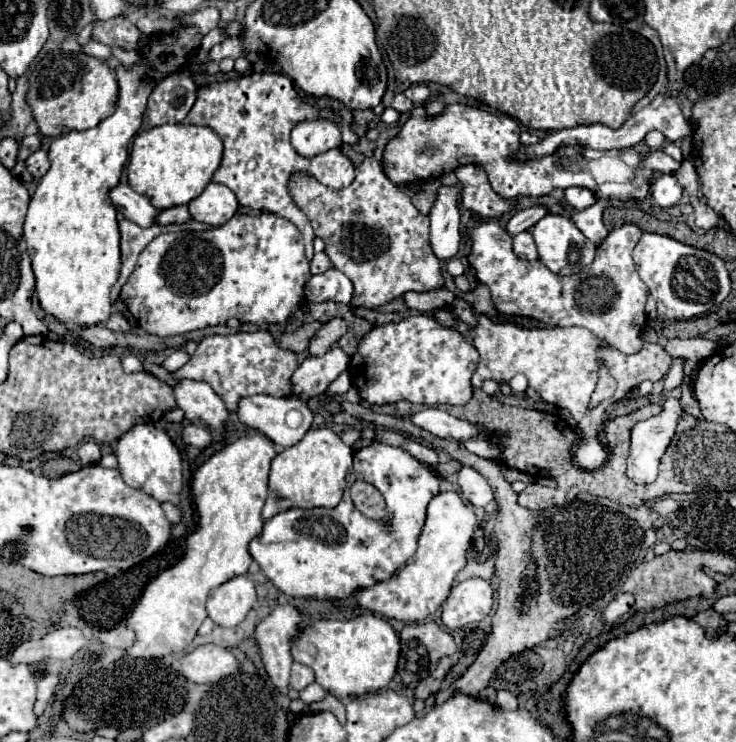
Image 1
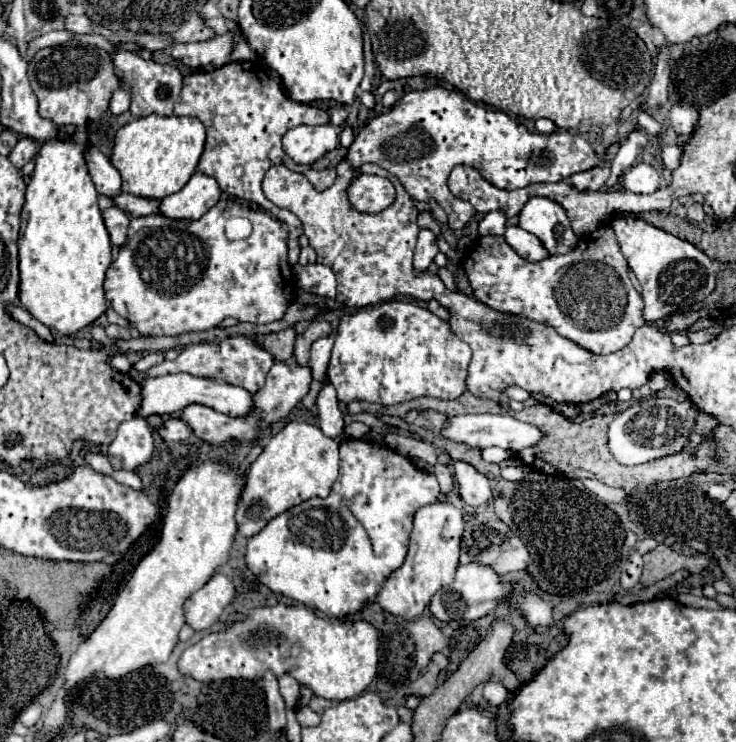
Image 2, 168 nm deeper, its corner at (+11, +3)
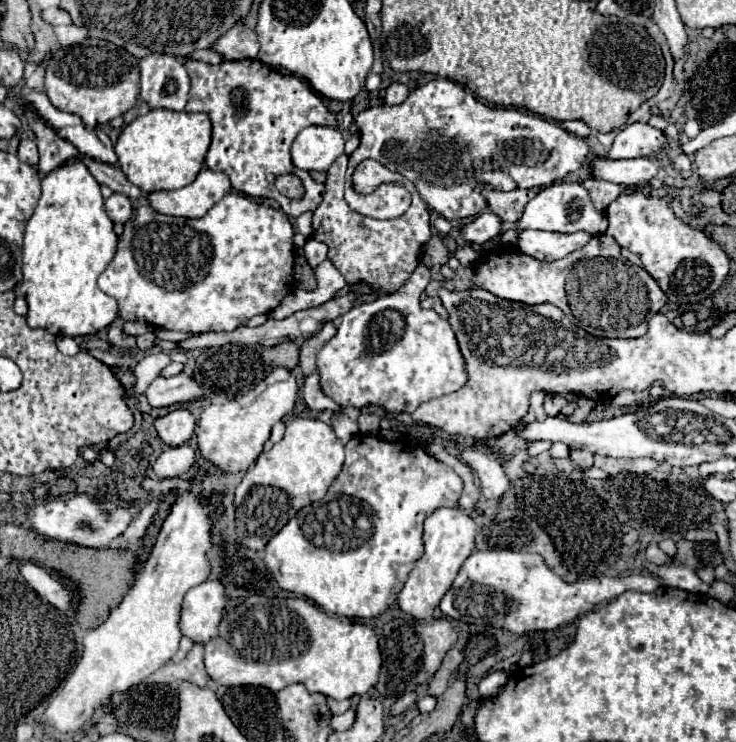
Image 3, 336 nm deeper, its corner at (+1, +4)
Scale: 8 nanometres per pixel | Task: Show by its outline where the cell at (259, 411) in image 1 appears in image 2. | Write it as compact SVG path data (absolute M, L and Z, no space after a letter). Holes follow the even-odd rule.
M172 373L172 375L164 375L164 377L146 379L142 383L142 401L138 407L138 415L142 415L142 417L172 415L172 413L182 411L184 407L188 407L192 403L212 407L212 409L226 413L226 415L232 415L232 417L246 415L248 411L252 411L252 395L248 391L244 391L242 387L236 387L236 385L230 385L224 381L216 381L216 379L194 377L190 373Z

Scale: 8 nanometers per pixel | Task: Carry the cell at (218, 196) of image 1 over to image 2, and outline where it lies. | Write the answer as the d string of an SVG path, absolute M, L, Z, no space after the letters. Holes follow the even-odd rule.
M196 171L178 191L160 201L158 213L170 219L200 219L220 199L222 191L214 177Z

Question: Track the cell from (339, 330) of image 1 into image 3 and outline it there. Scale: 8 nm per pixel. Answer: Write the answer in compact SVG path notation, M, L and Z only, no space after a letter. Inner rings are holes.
M326 322L326 326L322 326L322 330L314 336L310 336L302 346L300 346L300 368L304 372L304 376L312 374L316 370L316 354L320 352L320 348L334 338L336 334L336 326L334 322Z

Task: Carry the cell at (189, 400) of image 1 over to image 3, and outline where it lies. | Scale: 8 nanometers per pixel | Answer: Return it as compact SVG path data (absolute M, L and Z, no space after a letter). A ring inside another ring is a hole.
M274 368L254 390L242 398L234 398L224 404L210 404L202 410L196 438L198 448L206 460L224 472L246 470L262 452L270 430L296 406L300 392L298 380L286 368Z

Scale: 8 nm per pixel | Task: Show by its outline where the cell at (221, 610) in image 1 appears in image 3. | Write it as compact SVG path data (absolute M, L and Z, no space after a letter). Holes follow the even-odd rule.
M206 580L184 596L180 630L194 642L206 644L218 634L218 624L226 606L226 592L222 582Z

